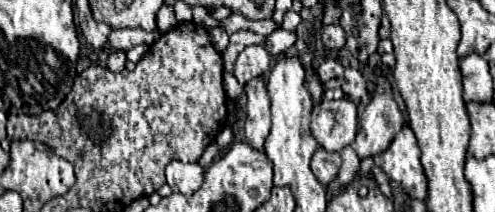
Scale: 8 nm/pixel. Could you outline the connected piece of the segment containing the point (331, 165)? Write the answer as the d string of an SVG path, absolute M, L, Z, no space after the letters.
M322 147L314 153L314 159L310 161L310 169L312 173L316 175L316 179L322 183L322 185L328 185L340 171L340 155L338 153L328 153L324 151Z

